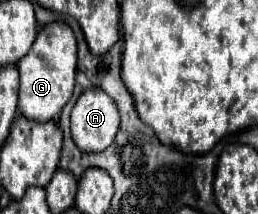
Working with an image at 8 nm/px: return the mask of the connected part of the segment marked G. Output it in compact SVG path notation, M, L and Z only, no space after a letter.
M52 22L44 26L32 50L18 62L20 70L20 100L18 112L30 120L48 122L58 120L64 104L70 100L74 92L74 78L76 78L76 38L70 26L64 22Z

